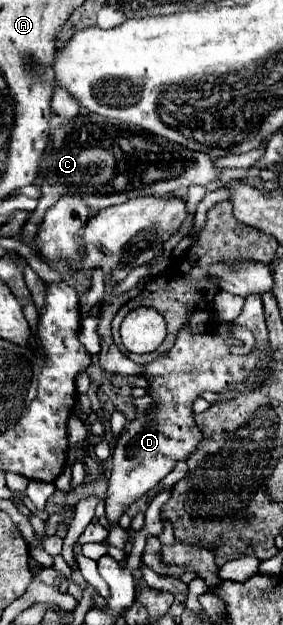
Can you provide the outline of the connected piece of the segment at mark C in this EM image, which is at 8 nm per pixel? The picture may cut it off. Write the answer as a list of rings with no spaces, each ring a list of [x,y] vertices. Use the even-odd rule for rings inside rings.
[[[88,113],[88,115],[76,115],[74,119],[66,121],[64,125],[56,127],[50,133],[50,141],[48,147],[44,151],[42,157],[42,185],[40,185],[40,199],[38,199],[38,207],[30,213],[30,219],[26,221],[26,225],[20,231],[20,241],[32,241],[34,233],[44,217],[44,213],[60,199],[64,197],[70,189],[80,189],[80,197],[88,203],[88,207],[92,211],[100,211],[106,209],[110,205],[122,203],[126,199],[134,199],[134,197],[142,197],[142,195],[154,195],[154,193],[172,193],[190,185],[208,185],[210,181],[216,181],[220,177],[222,169],[216,167],[214,159],[206,153],[200,151],[192,151],[186,149],[178,143],[170,143],[164,137],[146,133],[142,129],[138,131],[122,131],[120,125],[116,121],[98,117],[96,113]],[[90,169],[96,169],[94,175],[90,175]]]

